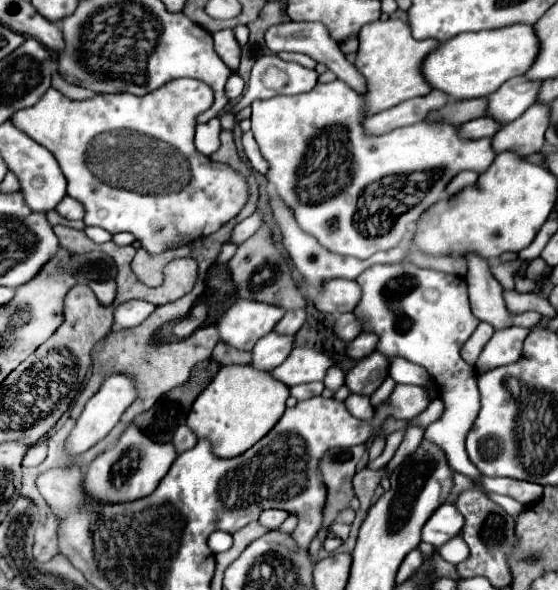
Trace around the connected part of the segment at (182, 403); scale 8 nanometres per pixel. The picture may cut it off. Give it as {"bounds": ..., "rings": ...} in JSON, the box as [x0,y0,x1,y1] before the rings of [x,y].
{"bounds":[137,361,219,441],"rings":[[[213,361],[199,363],[193,369],[193,375],[179,387],[165,393],[149,411],[141,413],[137,417],[137,425],[145,429],[147,435],[151,435],[157,441],[171,441],[161,437],[171,437],[179,425],[185,423],[187,413],[197,399],[197,395],[211,383],[211,379],[217,375],[219,363],[213,365]]]}

